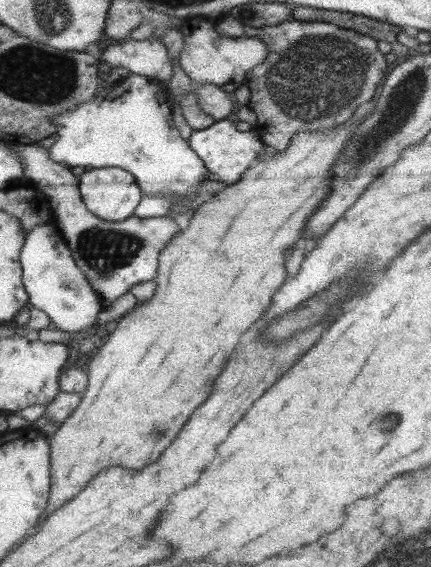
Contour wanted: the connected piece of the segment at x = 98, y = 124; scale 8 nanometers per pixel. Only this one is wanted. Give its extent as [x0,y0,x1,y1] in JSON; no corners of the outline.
[49,73,212,217]

